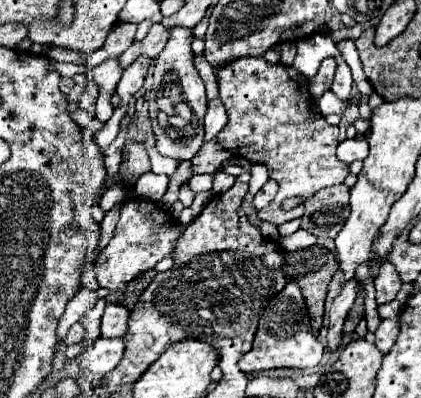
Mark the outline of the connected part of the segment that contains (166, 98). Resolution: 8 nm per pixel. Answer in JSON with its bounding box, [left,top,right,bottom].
[144,28,208,162]

